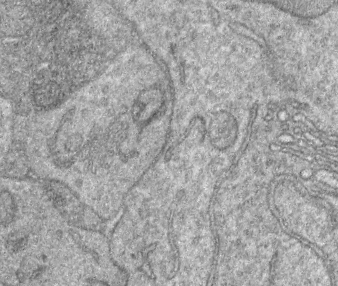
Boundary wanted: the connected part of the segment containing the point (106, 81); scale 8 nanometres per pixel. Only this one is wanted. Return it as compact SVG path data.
M134 41L124 50L109 56L109 63L102 73L93 80L74 87L68 98L58 107L35 111L28 117L28 131L23 143L31 175L41 181L58 181L66 185L85 207L91 208L104 221L112 218L122 207L127 192L140 180L160 155L168 136L173 108L173 92L167 71L162 63L139 41Z

